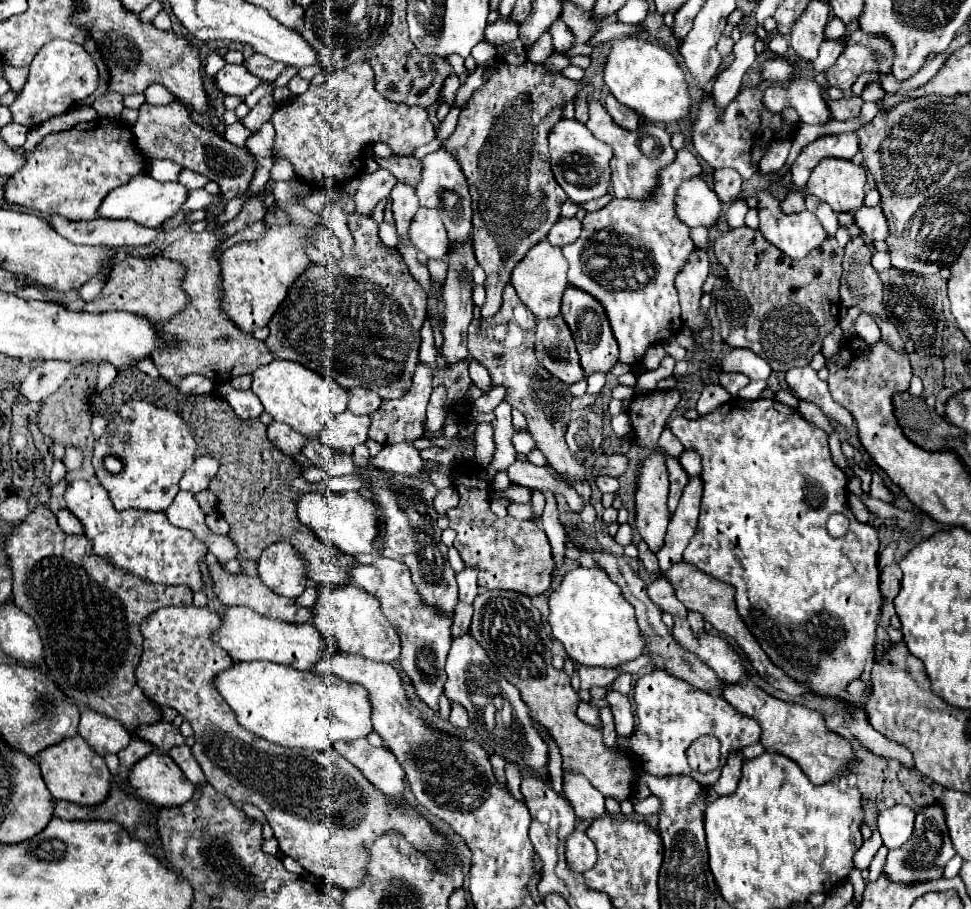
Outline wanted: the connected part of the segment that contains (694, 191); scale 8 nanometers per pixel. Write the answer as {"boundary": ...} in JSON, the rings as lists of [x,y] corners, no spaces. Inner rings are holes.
{"boundary":[[[692,178],[678,188],[676,210],[678,218],[688,226],[712,228],[724,214],[724,204],[702,178]]]}

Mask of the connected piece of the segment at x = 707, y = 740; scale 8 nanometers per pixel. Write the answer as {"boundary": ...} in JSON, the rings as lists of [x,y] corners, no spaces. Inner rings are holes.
{"boundary":[[[702,736],[688,746],[686,756],[690,768],[694,768],[696,772],[712,772],[720,764],[720,740],[716,740],[714,736]]]}

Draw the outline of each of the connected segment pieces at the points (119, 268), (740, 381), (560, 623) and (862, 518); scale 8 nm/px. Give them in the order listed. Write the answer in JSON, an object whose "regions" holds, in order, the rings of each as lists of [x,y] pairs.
{"regions":[[[[162,254],[156,256],[124,256],[120,258],[108,282],[104,284],[98,298],[92,302],[86,302],[86,312],[108,312],[108,310],[126,310],[134,314],[142,314],[150,320],[156,320],[158,324],[164,324],[176,312],[184,310],[184,304],[188,304],[188,296],[184,296],[184,288],[180,284],[184,282],[184,264],[176,264],[176,260],[168,260]]],[[[720,374],[720,384],[732,394],[738,396],[738,390],[742,390],[744,386],[748,386],[748,378],[740,376],[740,374]]],[[[578,566],[564,574],[560,586],[550,596],[548,624],[552,628],[552,636],[564,644],[564,650],[576,664],[618,668],[636,660],[646,648],[632,604],[624,600],[620,586],[596,566]]],[[[852,494],[848,498],[848,502],[850,502],[850,508],[852,508],[852,512],[854,512],[854,516],[856,516],[858,522],[868,522],[870,520],[870,514],[868,514],[868,510],[866,510],[866,506],[864,506],[864,502],[860,498],[856,498]]]]}

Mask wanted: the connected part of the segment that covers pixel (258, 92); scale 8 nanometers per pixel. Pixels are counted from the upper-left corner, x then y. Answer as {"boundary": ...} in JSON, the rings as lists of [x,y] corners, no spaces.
{"boundary":[[[266,82],[264,86],[256,88],[256,90],[254,90],[250,96],[246,96],[246,98],[244,98],[244,104],[246,104],[248,108],[252,108],[252,106],[254,106],[254,104],[256,104],[256,102],[262,98],[262,96],[270,94],[270,88],[272,88],[272,84],[268,84],[268,82]]]}

